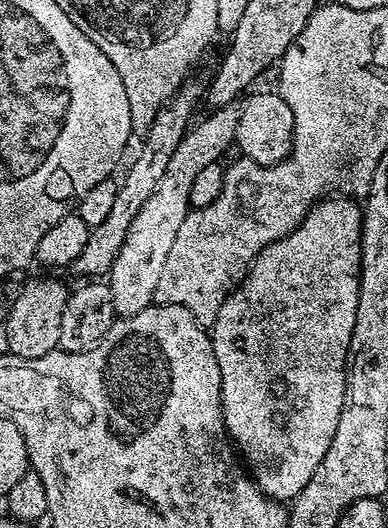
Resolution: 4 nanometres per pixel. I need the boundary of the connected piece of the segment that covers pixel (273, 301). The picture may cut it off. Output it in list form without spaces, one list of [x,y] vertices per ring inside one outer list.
[[[325,197],[314,203],[294,231],[287,232],[284,237],[277,239],[271,245],[267,245],[257,254],[253,266],[250,267],[244,279],[230,291],[229,296],[223,301],[211,328],[215,361],[219,363],[221,412],[225,422],[225,430],[229,432],[229,438],[234,448],[239,452],[240,458],[247,464],[248,474],[258,489],[267,497],[278,501],[296,499],[298,493],[307,485],[307,481],[311,481],[311,477],[315,477],[315,469],[319,469],[319,461],[323,461],[327,449],[331,449],[331,437],[335,437],[335,429],[339,426],[339,413],[343,413],[349,346],[351,345],[351,333],[355,329],[355,313],[359,309],[363,207],[360,202],[349,197],[344,197],[345,199],[329,198],[333,197]]]

